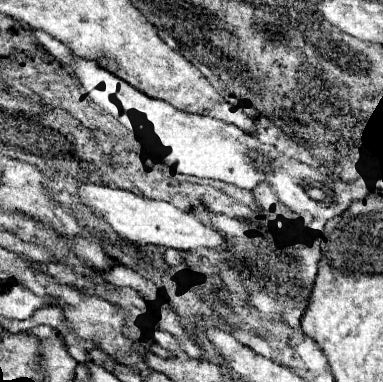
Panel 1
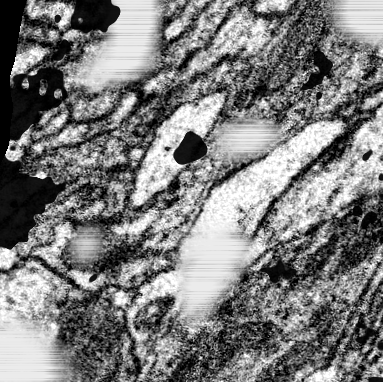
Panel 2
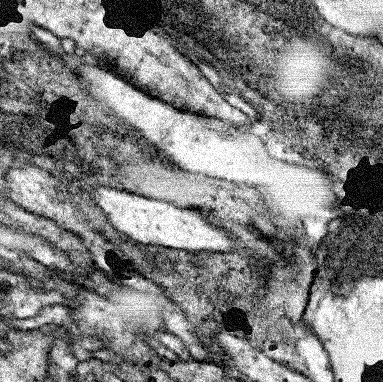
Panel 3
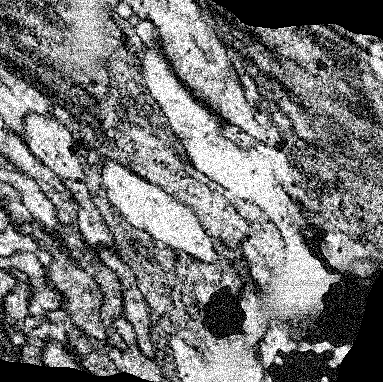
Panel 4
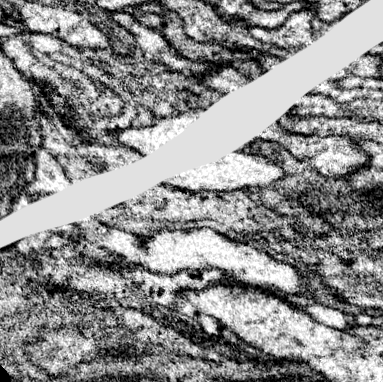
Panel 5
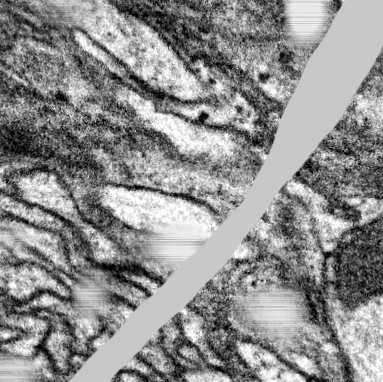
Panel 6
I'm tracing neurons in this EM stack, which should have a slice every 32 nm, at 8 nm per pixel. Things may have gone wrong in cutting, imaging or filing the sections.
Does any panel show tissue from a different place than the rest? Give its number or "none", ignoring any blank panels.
none

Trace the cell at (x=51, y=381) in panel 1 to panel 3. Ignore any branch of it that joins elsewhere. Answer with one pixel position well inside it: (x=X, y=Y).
(x=62, y=366)

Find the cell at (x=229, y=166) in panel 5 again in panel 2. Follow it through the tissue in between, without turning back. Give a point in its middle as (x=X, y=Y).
(x=175, y=138)

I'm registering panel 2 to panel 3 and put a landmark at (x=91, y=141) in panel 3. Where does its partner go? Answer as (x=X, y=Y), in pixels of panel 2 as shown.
(x=268, y=109)

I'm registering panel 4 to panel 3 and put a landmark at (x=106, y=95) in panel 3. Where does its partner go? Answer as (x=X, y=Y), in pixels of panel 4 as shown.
(x=143, y=72)

